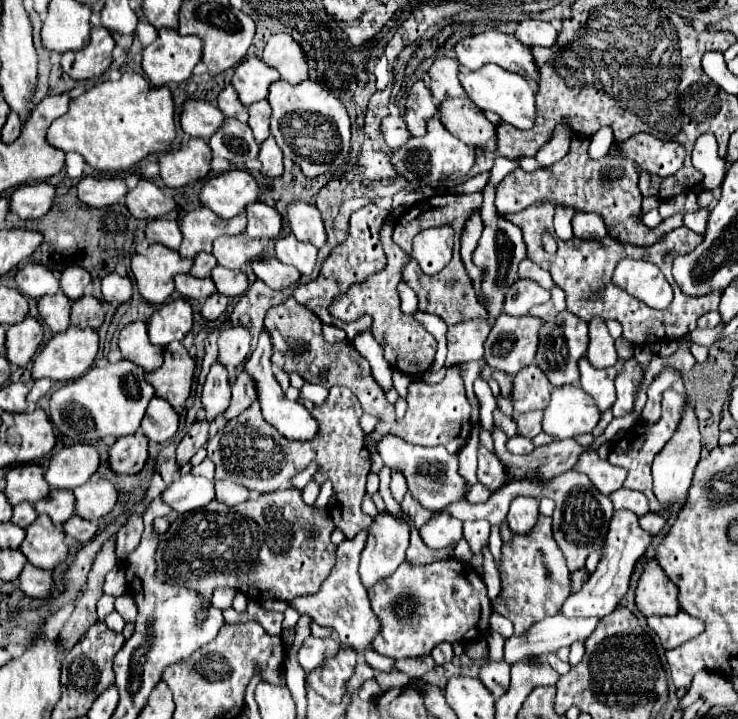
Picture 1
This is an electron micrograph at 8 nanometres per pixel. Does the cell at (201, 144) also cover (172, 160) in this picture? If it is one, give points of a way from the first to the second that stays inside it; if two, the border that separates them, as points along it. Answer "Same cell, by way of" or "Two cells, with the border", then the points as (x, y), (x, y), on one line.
Same cell, by way of (187, 155)

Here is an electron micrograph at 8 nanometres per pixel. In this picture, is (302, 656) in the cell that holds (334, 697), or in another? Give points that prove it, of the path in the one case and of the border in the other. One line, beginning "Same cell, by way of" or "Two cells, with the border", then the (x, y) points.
Two cells, with the border (307, 673), (310, 673), (315, 667), (322, 665), (325, 659), (334, 656), (340, 649), (340, 646)

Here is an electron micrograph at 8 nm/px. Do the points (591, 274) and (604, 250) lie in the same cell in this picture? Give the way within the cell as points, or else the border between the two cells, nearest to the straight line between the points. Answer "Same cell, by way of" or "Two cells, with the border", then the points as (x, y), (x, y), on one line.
Same cell, by way of (597, 262)

